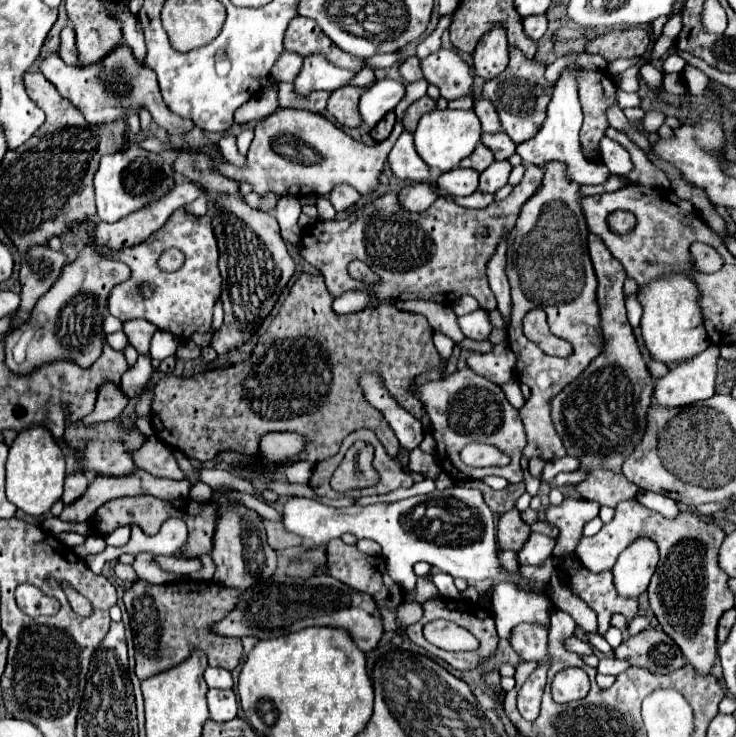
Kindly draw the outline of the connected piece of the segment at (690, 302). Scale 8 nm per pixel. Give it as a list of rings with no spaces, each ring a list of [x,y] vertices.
[[[672,274],[650,282],[644,290],[640,290],[640,302],[644,308],[640,330],[650,360],[676,366],[688,358],[702,354],[710,346],[698,308],[698,290],[686,274]]]

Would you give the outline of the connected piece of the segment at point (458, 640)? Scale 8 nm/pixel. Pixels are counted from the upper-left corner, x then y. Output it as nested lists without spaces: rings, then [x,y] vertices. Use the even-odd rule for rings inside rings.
[[[444,619],[428,622],[423,628],[423,634],[430,644],[436,644],[438,648],[444,648],[444,650],[464,652],[474,651],[479,647],[479,641],[474,634]]]

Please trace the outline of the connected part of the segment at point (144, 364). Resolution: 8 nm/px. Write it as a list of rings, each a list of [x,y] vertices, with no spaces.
[[[138,358],[136,366],[130,368],[124,376],[122,376],[122,392],[128,398],[134,398],[140,394],[140,390],[146,390],[148,382],[152,380],[152,376],[156,374],[156,368],[150,364],[148,358]]]

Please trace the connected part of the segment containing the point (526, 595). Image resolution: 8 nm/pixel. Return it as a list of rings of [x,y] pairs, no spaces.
[[[514,582],[494,586],[490,612],[500,638],[510,638],[510,630],[520,622],[550,624],[550,602],[540,594],[520,590]]]

